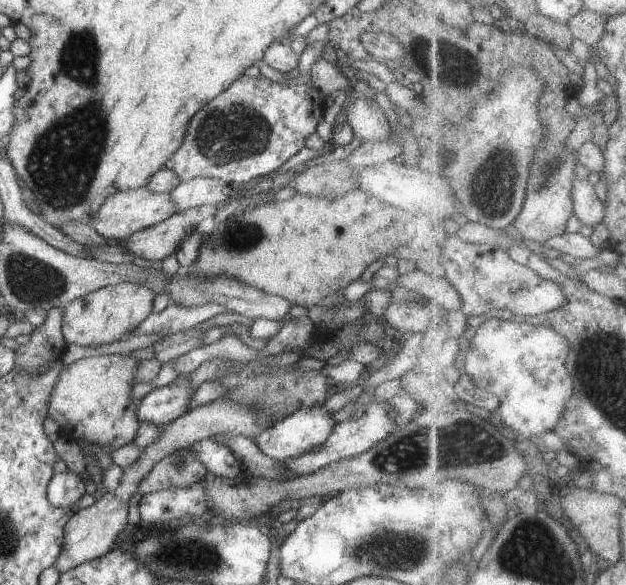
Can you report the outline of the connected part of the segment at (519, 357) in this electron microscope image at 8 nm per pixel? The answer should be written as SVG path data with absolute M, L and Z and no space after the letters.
M491 317L482 323L467 346L467 370L471 378L480 388L501 398L501 417L513 434L537 441L543 434L554 432L559 427L563 416L566 416L571 398L575 396L575 378L567 368L567 360L571 354L571 342L567 340L567 336L563 336L555 328Z

